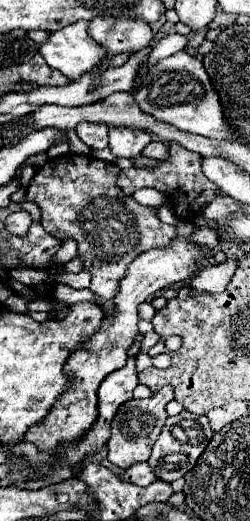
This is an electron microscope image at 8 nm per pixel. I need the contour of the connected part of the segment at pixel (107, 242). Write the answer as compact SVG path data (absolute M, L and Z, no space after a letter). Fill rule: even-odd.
M67 153L39 167L25 195L27 201L39 205L41 225L47 233L59 241L77 241L77 255L83 261L83 269L91 273L89 289L105 299L103 311L113 309L113 297L119 291L119 281L125 277L129 263L149 249L169 245L177 237L175 225L161 223L155 209L139 205L115 185L117 175L119 167L113 163Z

